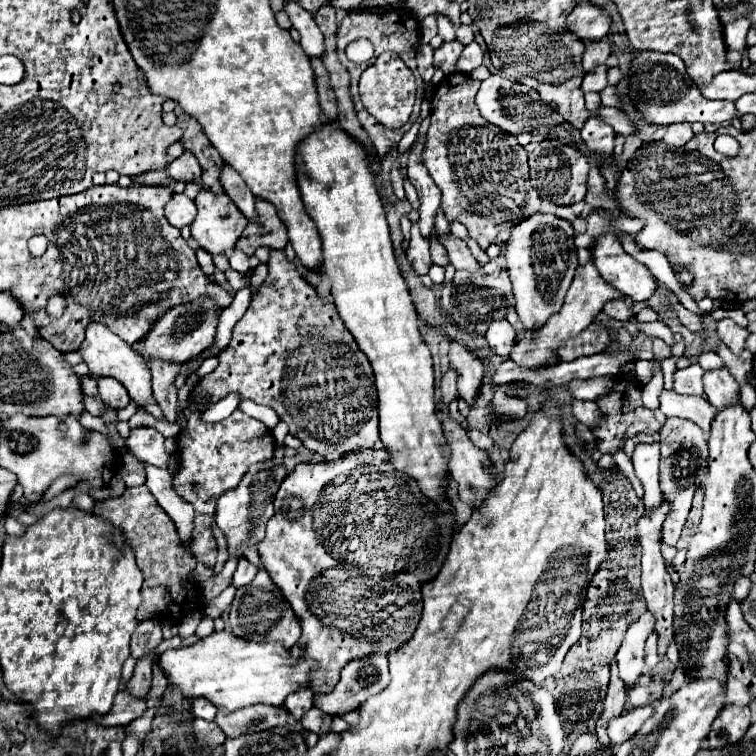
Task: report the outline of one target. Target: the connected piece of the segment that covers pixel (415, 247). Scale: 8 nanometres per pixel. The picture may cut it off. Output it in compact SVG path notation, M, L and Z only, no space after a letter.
M417 223L411 225L411 237L409 237L409 247L405 251L411 267L423 275L427 273L429 265L431 265L431 257L429 257L429 241L425 241L425 237L419 233Z

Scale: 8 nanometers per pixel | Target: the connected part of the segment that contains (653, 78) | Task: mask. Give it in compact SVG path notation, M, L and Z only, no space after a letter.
M631 51L631 67L629 67L629 99L633 99L633 107L649 125L669 125L677 121L701 121L701 123L725 123L737 117L733 101L711 101L705 99L703 93L693 85L693 79L687 75L681 57L675 53L659 53L659 51Z

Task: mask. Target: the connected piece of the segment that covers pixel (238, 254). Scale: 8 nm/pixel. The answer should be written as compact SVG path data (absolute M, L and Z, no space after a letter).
M233 249L229 253L229 265L231 265L231 269L235 269L239 273L247 273L247 269L251 269L249 261L247 261L247 255L241 249Z

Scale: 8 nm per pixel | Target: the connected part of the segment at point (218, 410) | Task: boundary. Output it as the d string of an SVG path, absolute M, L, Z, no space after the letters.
M227 395L225 399L221 399L219 403L215 403L213 407L207 407L205 411L201 411L201 421L221 421L225 417L229 417L239 405L239 397L237 395Z

